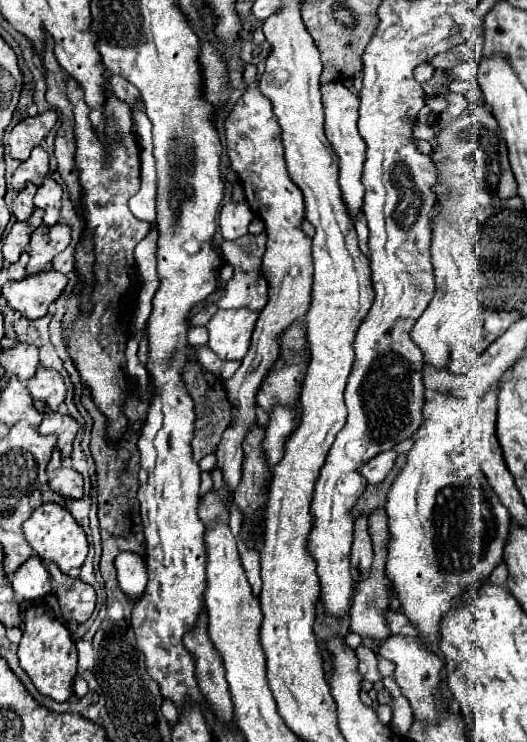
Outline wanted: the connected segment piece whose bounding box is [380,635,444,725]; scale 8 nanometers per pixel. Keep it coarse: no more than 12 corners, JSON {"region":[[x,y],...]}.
{"region":[[390,635],[380,655],[394,679],[416,719],[430,725],[430,689],[444,661],[416,637]]}

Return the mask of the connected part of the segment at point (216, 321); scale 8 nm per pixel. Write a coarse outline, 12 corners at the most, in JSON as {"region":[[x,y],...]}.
{"region":[[218,311],[208,323],[220,359],[248,353],[258,313]]}

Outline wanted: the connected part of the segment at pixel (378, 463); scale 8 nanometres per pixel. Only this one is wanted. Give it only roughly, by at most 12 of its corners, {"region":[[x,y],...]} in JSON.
{"region":[[382,451],[362,465],[368,483],[380,483],[396,461],[396,451]]}

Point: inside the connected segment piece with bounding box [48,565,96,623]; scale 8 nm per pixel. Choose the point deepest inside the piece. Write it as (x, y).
(77, 599)

